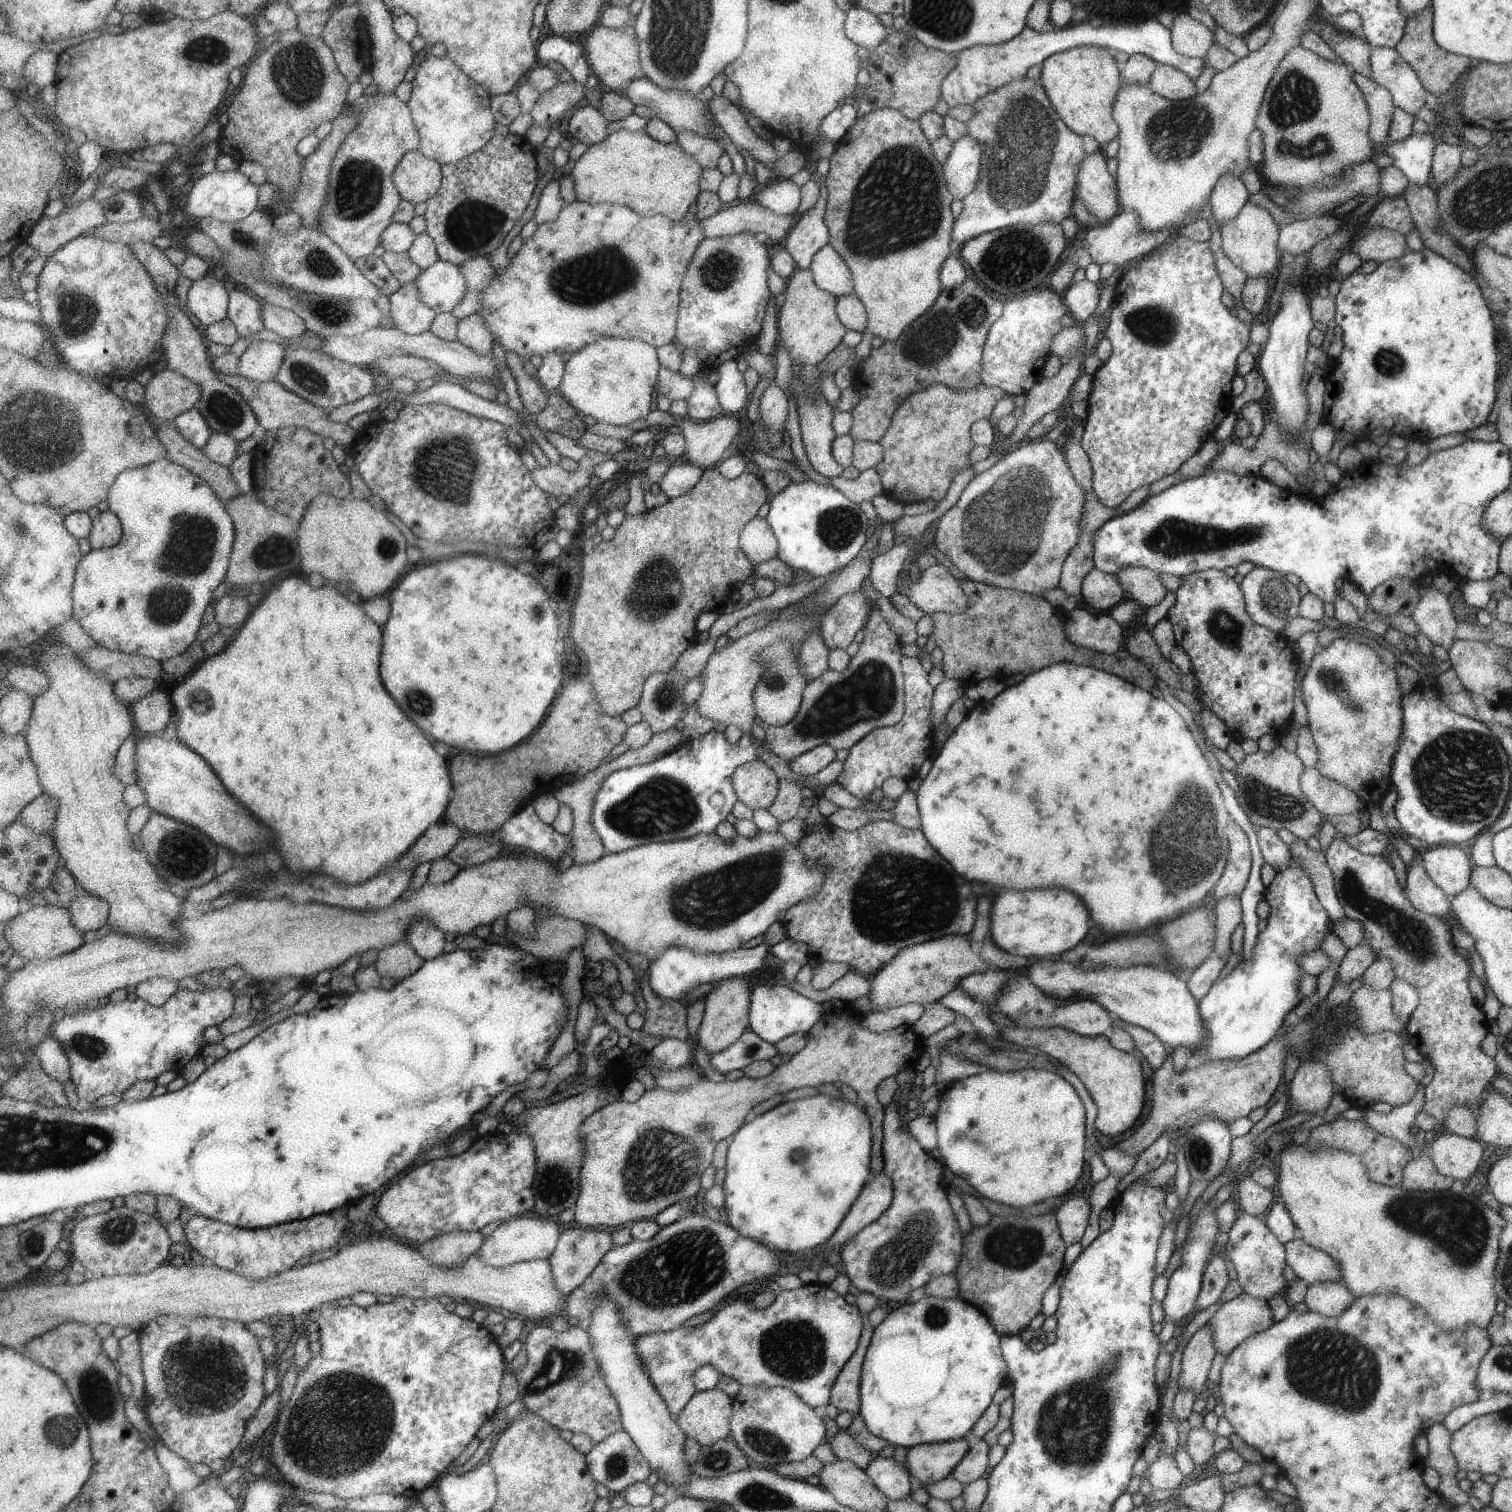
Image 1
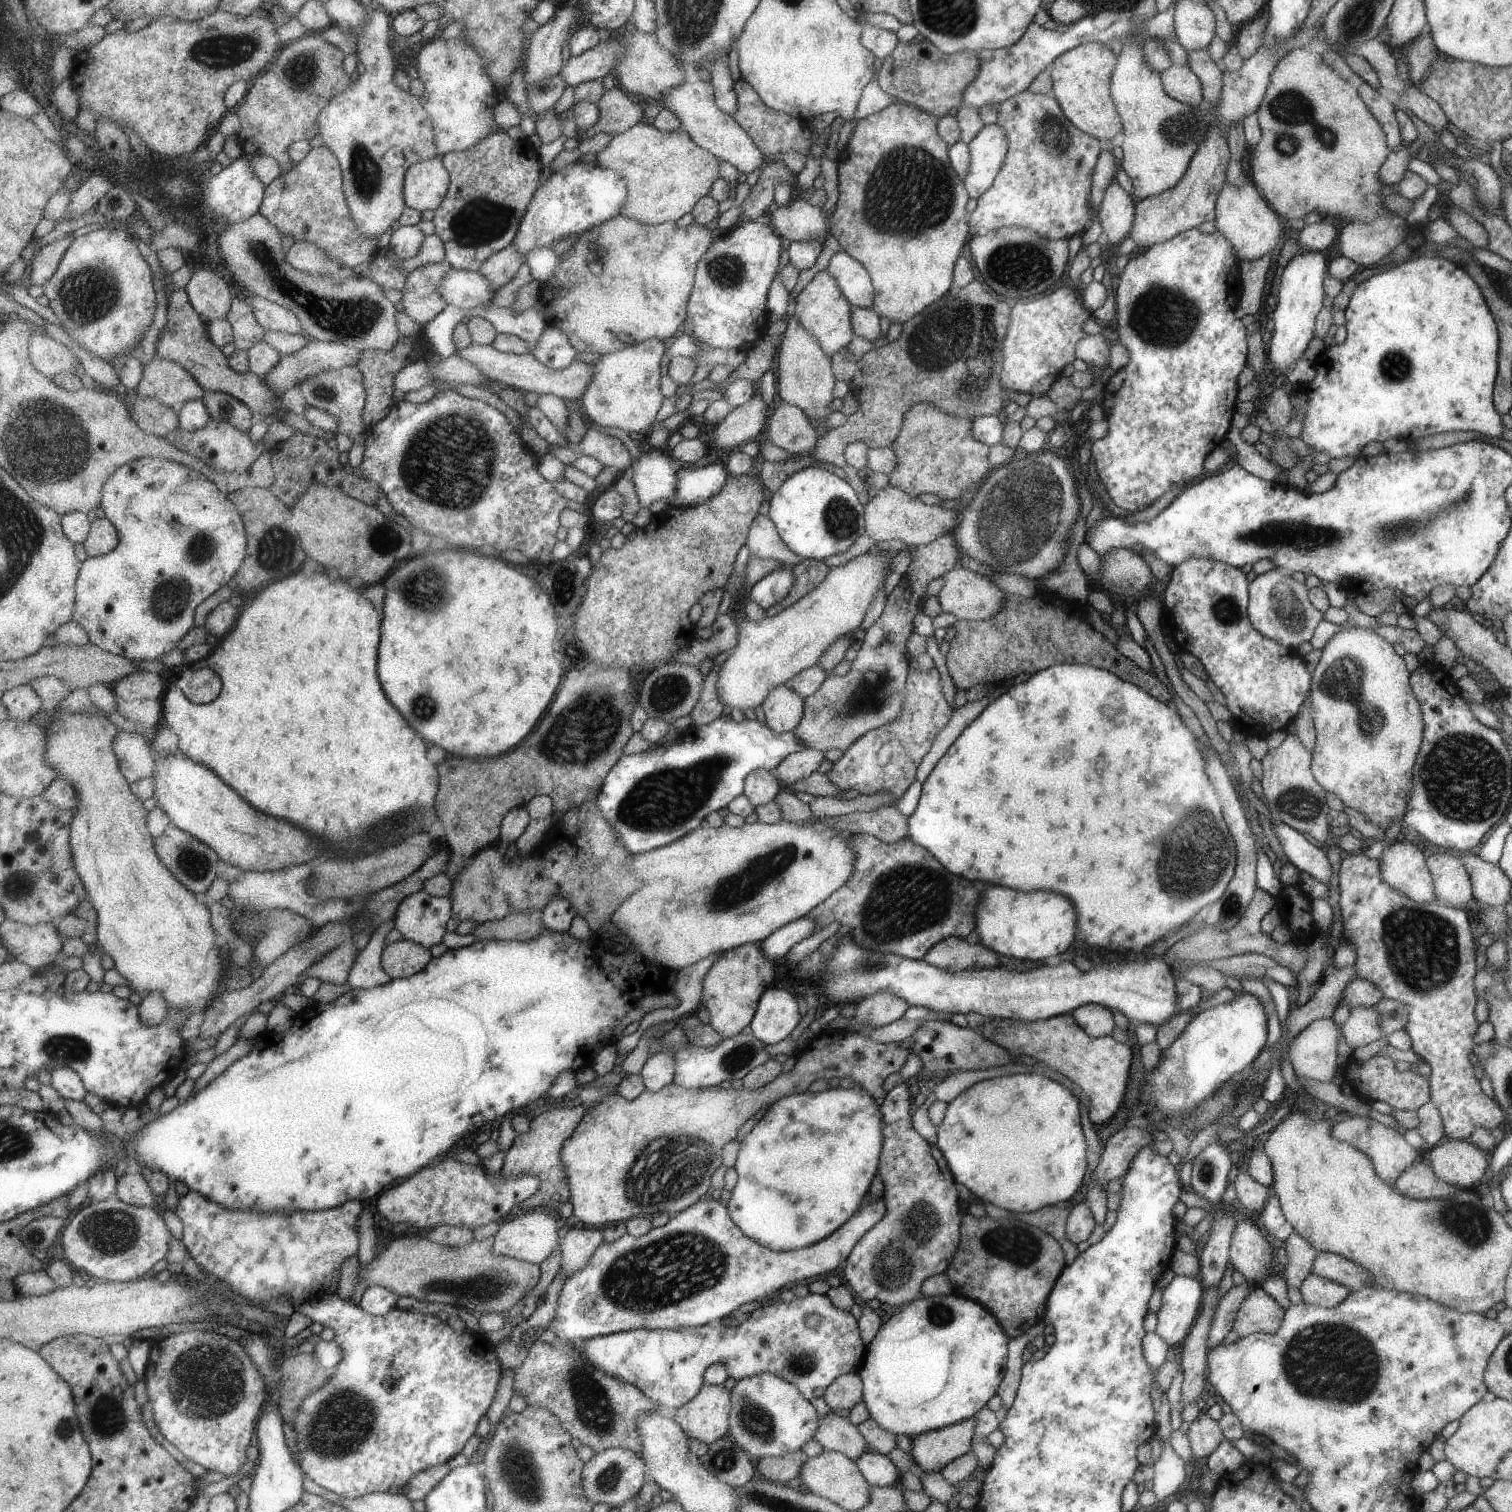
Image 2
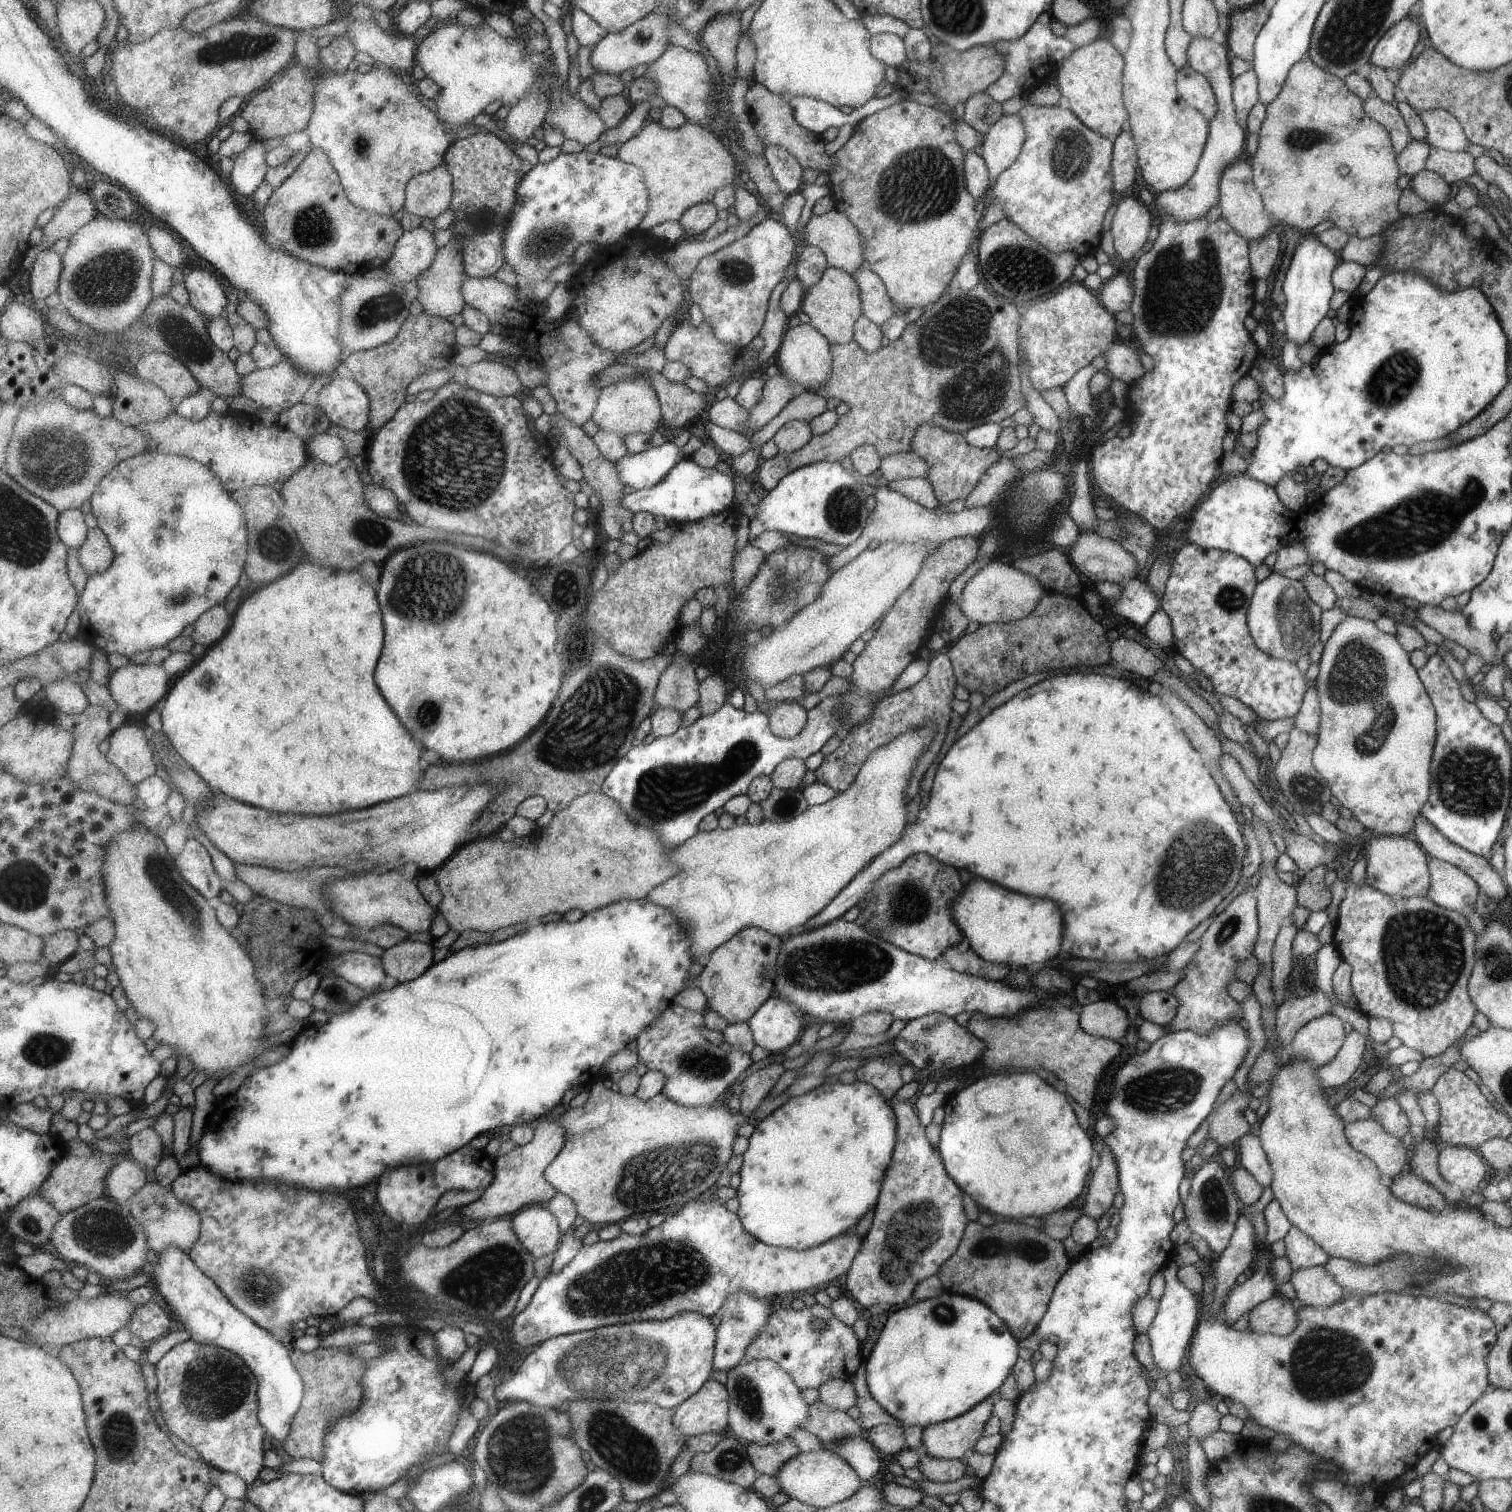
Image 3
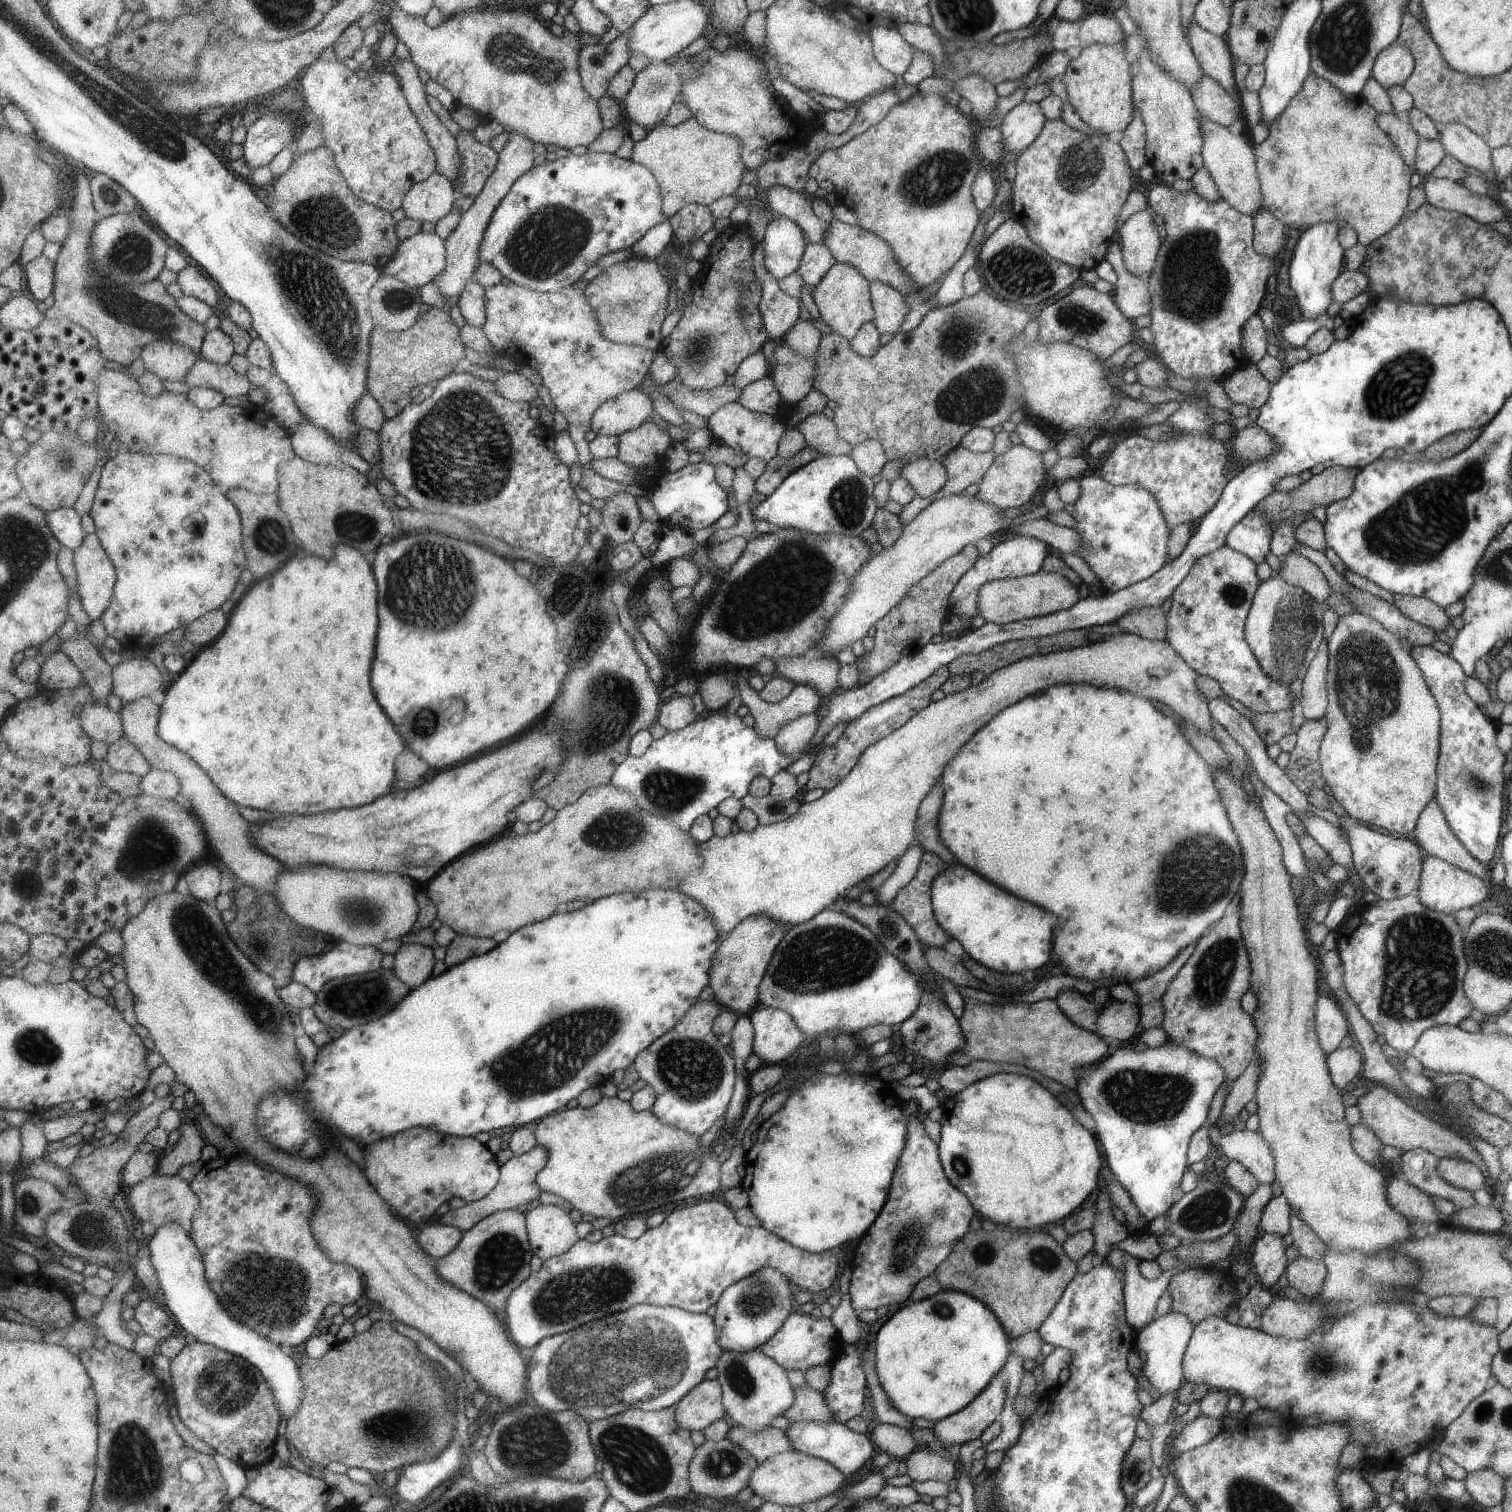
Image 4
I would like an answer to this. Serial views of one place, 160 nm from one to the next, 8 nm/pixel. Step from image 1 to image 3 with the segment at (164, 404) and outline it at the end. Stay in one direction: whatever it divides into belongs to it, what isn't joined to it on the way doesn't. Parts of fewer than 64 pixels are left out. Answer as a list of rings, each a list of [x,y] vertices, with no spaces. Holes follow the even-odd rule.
[[[170,353],[144,354],[135,366],[134,374],[147,384],[159,386],[175,403],[201,390],[194,373]]]

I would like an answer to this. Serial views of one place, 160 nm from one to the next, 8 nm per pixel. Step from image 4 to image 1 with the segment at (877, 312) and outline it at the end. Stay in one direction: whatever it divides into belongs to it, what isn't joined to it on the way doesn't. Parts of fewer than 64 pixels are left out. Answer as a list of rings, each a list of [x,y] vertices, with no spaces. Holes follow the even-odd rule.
[[[827,243],[822,246],[811,259],[809,270],[813,273],[814,283],[825,292],[831,293],[834,297],[854,294],[854,281],[846,261],[842,259],[838,252]]]

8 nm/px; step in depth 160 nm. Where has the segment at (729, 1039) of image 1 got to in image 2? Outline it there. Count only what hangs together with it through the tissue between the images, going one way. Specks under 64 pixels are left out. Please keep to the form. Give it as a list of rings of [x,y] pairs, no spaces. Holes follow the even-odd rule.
[[[746,943],[721,951],[713,960],[712,966],[704,975],[700,1005],[708,1011],[708,1025],[722,1038],[738,1035],[749,1027],[757,1011],[758,1001],[772,984],[773,966],[773,962],[763,956],[757,943]]]

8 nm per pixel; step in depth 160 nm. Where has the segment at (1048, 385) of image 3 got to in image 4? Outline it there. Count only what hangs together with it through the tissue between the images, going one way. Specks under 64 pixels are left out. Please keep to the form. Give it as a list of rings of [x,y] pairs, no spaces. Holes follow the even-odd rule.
[[[1093,285],[1073,286],[1071,292],[1063,298],[1047,304],[1035,319],[1038,324],[1037,342],[1071,344],[1094,353],[1099,360],[1109,358],[1117,348],[1131,340],[1129,319],[1119,312],[1110,293],[1101,294]]]

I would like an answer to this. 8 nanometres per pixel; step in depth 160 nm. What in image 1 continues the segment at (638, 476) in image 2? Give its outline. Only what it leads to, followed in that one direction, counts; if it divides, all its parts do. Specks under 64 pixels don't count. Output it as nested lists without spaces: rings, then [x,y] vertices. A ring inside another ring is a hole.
[[[671,465],[657,485],[668,500],[685,494],[701,478],[703,470],[697,465]]]

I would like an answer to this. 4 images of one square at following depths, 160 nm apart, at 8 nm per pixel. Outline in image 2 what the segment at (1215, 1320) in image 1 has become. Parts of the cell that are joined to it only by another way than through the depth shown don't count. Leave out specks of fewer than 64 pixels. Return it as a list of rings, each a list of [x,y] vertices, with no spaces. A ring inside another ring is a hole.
[[[1255,1286],[1241,1302],[1235,1314],[1234,1329],[1239,1337],[1252,1333],[1274,1334],[1282,1325],[1285,1310],[1259,1286]]]

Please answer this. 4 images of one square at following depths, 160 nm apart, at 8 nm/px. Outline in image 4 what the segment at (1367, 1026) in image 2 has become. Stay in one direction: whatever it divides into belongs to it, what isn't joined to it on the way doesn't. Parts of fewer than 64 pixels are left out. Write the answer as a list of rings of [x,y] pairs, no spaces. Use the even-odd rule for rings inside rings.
[[[1352,1044],[1347,1048],[1337,1048],[1326,1056],[1327,1068],[1330,1069],[1330,1080],[1340,1091],[1361,1068],[1361,1058],[1357,1050],[1353,1050],[1354,1046]]]

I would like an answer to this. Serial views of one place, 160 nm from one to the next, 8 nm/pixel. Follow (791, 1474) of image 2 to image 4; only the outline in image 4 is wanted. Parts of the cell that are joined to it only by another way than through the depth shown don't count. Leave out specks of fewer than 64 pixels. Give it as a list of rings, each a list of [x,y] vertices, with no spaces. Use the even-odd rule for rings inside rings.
[[[732,1425],[725,1439],[731,1440],[749,1456],[753,1456],[758,1464],[772,1455],[794,1450],[786,1432],[772,1427],[762,1428],[761,1432],[747,1432],[741,1426]]]

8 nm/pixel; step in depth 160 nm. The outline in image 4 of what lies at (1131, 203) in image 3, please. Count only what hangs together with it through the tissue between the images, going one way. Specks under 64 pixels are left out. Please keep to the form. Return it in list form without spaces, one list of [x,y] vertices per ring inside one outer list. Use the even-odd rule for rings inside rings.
[[[1147,210],[1133,212],[1119,228],[1121,258],[1125,269],[1136,276],[1146,276],[1154,268],[1162,243]]]

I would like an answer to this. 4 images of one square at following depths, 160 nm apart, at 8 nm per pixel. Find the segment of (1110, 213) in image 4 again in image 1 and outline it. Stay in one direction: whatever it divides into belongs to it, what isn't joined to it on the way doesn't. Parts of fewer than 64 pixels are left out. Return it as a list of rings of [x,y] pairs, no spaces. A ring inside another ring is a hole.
[[[1025,76],[984,94],[971,105],[974,113],[965,123],[966,134],[982,145],[981,167],[978,168],[977,187],[962,198],[963,207],[951,232],[951,244],[955,250],[961,249],[969,239],[995,229],[1017,223],[1057,224],[1063,218],[1071,218],[1073,186],[1077,187],[1078,170],[1082,167],[1085,152],[1081,146],[1081,135],[1077,136],[1062,121],[1045,91],[1040,82],[1033,82]]]

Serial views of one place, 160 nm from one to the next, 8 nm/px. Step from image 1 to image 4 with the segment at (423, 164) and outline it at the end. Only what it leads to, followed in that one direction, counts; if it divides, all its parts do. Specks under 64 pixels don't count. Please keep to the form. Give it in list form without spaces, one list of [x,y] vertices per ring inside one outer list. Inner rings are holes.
[[[439,172],[428,180],[415,184],[407,192],[402,207],[406,217],[422,222],[437,224],[454,209],[459,192],[455,182]]]

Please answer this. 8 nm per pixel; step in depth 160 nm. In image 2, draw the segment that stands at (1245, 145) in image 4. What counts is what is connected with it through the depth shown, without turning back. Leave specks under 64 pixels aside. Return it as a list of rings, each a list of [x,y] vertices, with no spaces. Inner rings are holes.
[[[1245,181],[1238,189],[1224,184],[1216,199],[1214,220],[1216,230],[1233,246],[1234,255],[1240,262],[1258,259],[1269,253],[1277,244],[1277,236],[1281,232],[1281,222],[1277,214],[1267,206],[1252,182]]]

